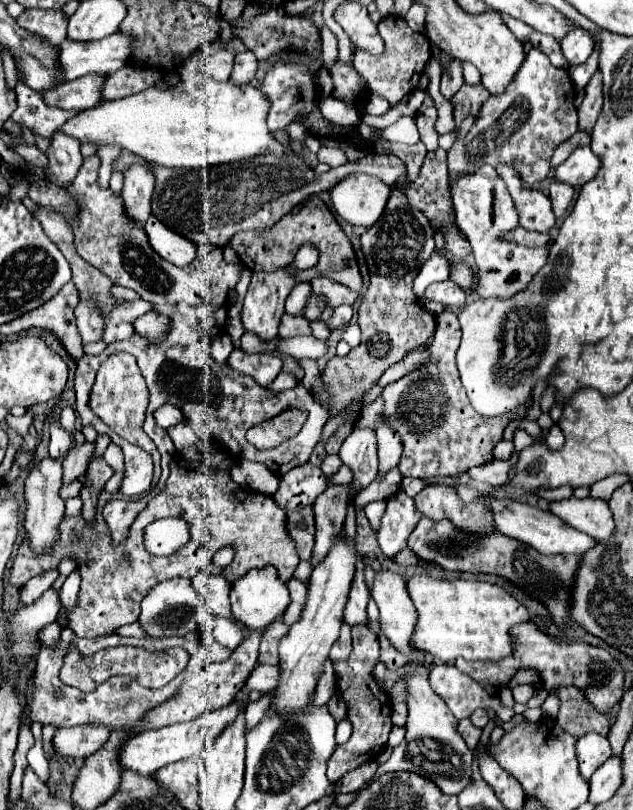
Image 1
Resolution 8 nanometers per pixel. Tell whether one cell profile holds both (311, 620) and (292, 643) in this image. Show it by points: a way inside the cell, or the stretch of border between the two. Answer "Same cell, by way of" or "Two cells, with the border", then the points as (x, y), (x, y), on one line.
Same cell, by way of (301, 631)

